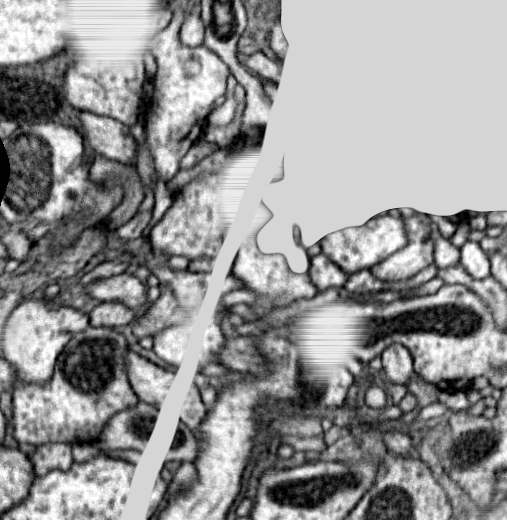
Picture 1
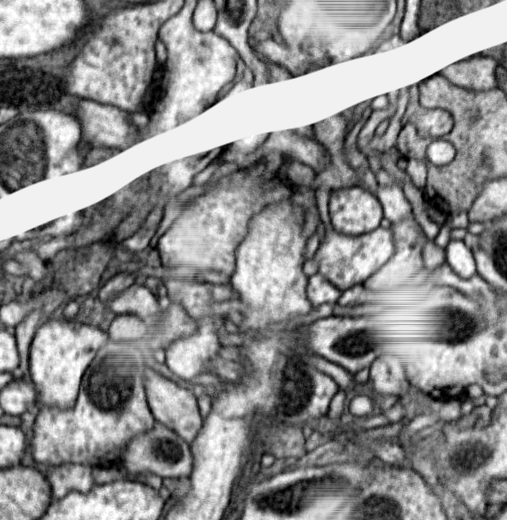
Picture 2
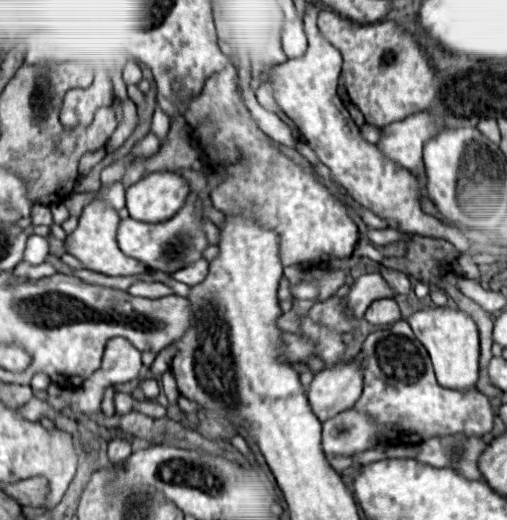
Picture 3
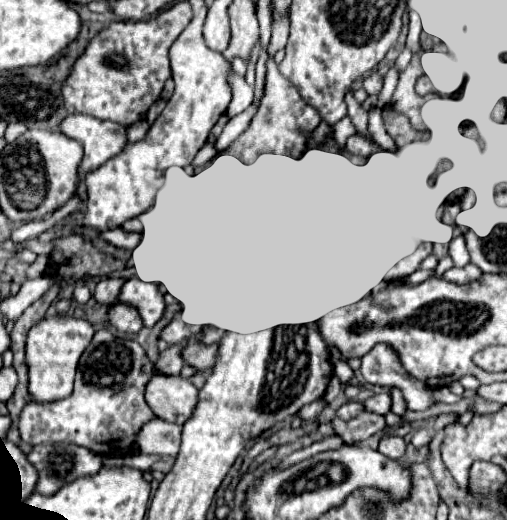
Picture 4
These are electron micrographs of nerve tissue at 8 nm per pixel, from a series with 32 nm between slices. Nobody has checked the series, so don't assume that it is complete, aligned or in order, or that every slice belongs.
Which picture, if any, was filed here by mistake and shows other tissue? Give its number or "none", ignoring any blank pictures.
none

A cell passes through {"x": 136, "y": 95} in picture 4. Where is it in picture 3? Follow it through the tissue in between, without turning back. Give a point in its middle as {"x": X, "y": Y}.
{"x": 382, "y": 73}

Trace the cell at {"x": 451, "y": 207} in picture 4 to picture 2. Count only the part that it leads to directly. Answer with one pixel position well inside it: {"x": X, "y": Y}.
{"x": 458, "y": 220}

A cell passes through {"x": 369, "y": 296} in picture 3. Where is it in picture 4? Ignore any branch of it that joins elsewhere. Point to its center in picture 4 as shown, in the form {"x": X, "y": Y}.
{"x": 144, "y": 295}

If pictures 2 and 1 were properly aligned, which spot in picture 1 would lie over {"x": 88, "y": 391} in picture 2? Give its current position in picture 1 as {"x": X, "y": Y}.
{"x": 64, "y": 371}

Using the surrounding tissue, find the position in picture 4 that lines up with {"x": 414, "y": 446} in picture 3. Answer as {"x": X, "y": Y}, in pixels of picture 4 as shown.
{"x": 98, "y": 455}

